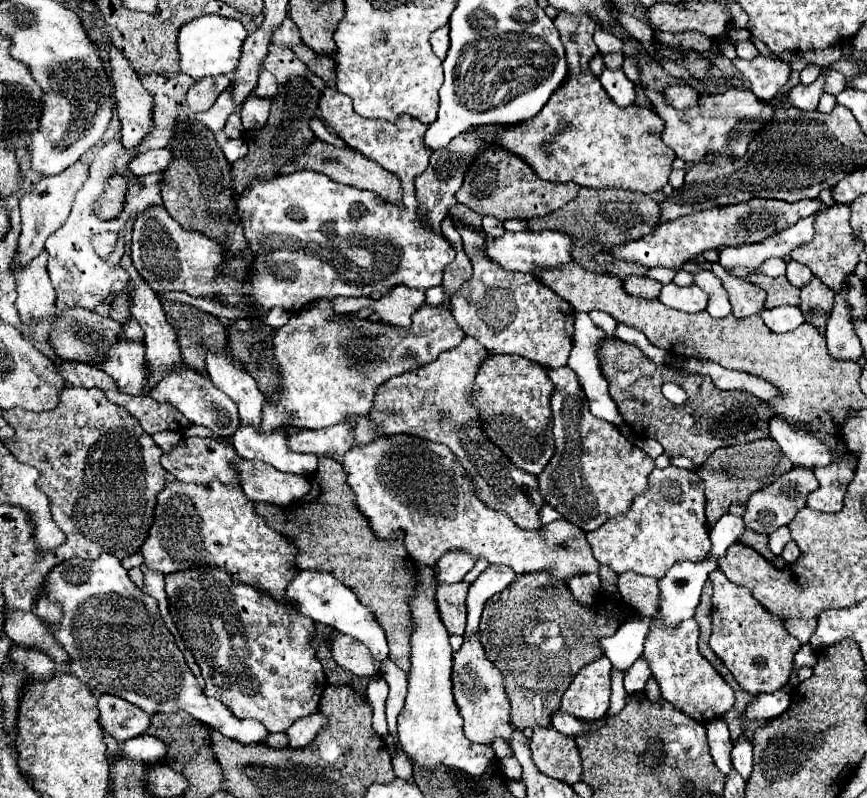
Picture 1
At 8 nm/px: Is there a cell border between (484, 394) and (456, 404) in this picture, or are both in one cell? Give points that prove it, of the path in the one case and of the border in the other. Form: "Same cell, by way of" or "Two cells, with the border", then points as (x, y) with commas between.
Two cells, with the border (479, 368), (476, 377), (474, 378), (475, 389), (471, 391), (470, 397), (468, 398), (471, 407), (475, 407), (475, 409), (479, 412), (479, 426)

